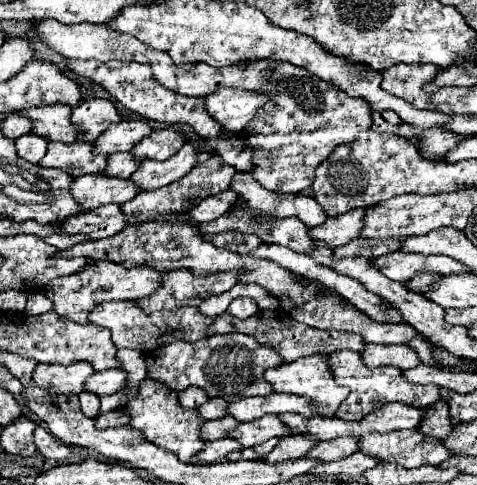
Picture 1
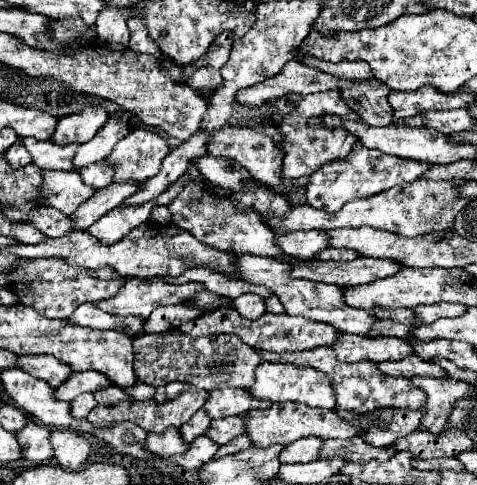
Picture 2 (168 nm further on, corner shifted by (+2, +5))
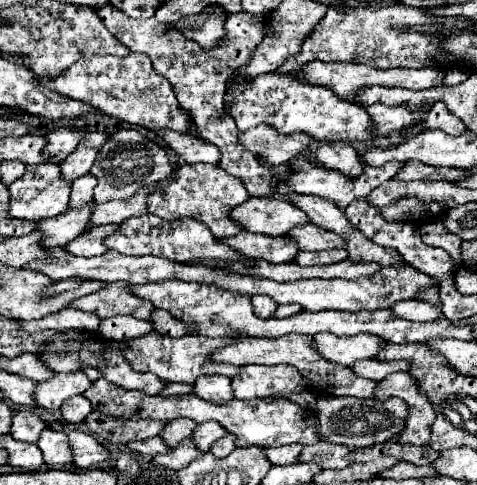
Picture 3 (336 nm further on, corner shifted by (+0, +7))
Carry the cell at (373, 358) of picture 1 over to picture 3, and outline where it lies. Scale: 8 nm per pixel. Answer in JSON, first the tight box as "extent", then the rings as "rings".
{"extent":[313,332,379,366],"rings":[[[319,332],[313,336],[313,348],[333,364],[351,366],[355,360],[363,358],[375,358],[375,352],[379,352],[379,336],[367,336],[367,334],[355,334],[355,336],[335,336],[331,332]]]}

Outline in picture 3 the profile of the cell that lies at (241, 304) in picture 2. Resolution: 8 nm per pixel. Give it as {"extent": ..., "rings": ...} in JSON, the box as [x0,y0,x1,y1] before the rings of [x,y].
{"extent":[251,296,279,318],"rings":[[[253,296],[251,300],[253,300],[255,314],[257,314],[259,318],[271,318],[271,316],[275,314],[277,306],[279,306],[279,304],[277,304],[275,300],[271,300],[269,296]]]}

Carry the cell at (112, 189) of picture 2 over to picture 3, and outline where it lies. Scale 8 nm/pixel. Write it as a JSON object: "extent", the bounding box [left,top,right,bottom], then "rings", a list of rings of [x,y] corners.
{"extent":[37,202,95,248],"rings":[[[95,202],[75,210],[75,208],[69,208],[67,212],[63,212],[61,216],[55,216],[51,220],[41,220],[37,222],[37,232],[41,232],[41,240],[43,240],[43,246],[51,248],[51,246],[61,246],[65,248],[75,236],[79,236],[91,216],[91,208],[95,206]]]}

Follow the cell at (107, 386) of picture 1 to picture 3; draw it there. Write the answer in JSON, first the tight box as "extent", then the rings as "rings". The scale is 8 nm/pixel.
{"extent":[33,372,91,410],"rings":[[[81,372],[53,374],[49,380],[37,384],[37,388],[33,392],[33,398],[35,398],[39,408],[57,410],[57,408],[61,408],[61,404],[67,398],[71,398],[75,394],[83,394],[89,386],[91,386],[91,382]]]}

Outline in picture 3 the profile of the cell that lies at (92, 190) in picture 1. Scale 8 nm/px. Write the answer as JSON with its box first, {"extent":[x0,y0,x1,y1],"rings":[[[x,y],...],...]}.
{"extent":[9,164,71,220],"rings":[[[57,164],[27,166],[25,174],[9,186],[9,216],[19,220],[45,220],[63,214],[69,208],[71,184],[63,182]]]}

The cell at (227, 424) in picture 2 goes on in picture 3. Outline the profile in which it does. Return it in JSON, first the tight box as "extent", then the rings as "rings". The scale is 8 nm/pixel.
{"extent":[191,420,225,452],"rings":[[[213,420],[211,422],[203,422],[199,424],[199,428],[193,430],[191,438],[195,440],[195,448],[199,448],[201,452],[207,452],[209,446],[219,440],[219,436],[225,436],[225,428],[219,428],[219,424],[215,424]]]}

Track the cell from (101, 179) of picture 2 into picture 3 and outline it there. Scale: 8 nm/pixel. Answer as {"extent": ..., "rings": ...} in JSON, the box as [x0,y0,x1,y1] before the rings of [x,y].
{"extent":[69,174,95,208],"rings":[[[89,174],[81,176],[79,180],[75,180],[71,184],[69,208],[81,208],[81,206],[89,204],[89,200],[93,200],[93,188],[95,188],[95,180]]]}

